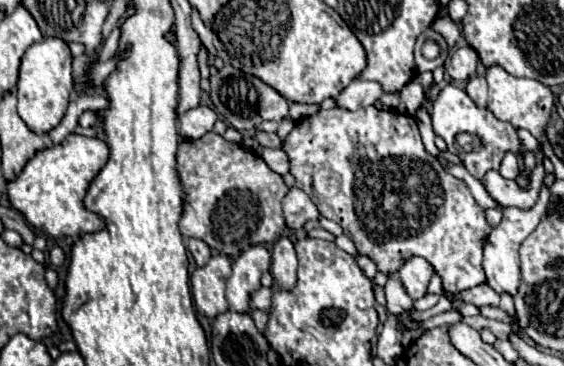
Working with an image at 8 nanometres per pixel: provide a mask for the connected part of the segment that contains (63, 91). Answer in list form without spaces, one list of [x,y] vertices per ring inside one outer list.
[[[45,36],[41,42],[33,44],[21,58],[19,68],[19,116],[33,132],[49,132],[55,128],[69,104],[69,94],[73,90],[71,76],[71,50],[69,46],[55,36]]]

